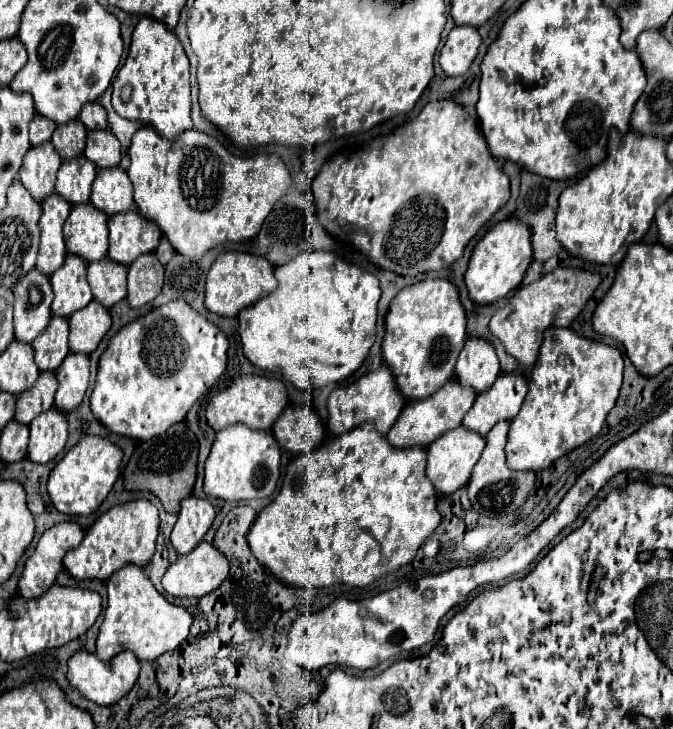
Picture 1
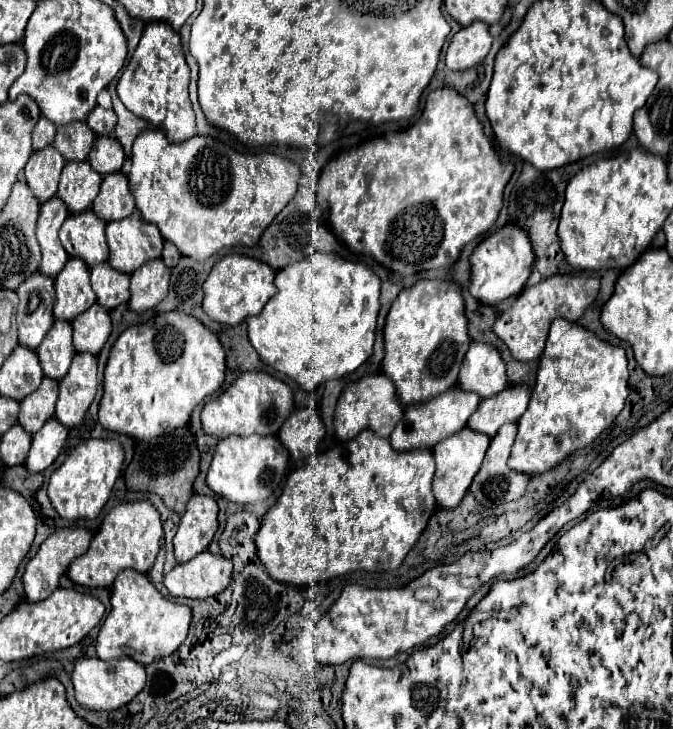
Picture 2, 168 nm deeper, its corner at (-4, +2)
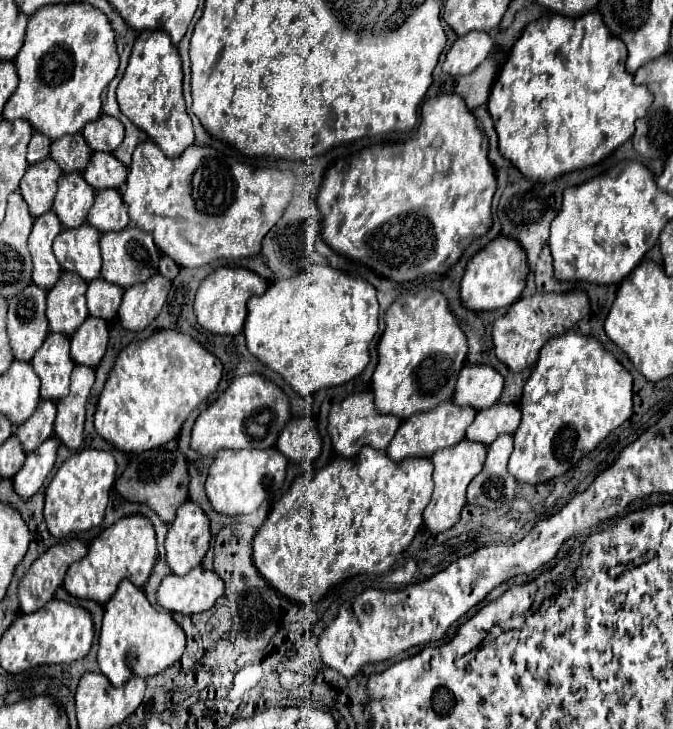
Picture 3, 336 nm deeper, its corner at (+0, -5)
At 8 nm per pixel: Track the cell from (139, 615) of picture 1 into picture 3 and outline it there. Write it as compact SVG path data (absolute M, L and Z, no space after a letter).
M129 580L121 582L105 606L103 628L99 636L99 668L113 686L123 686L131 676L149 678L175 664L185 650L185 632L169 612L155 610L141 588Z

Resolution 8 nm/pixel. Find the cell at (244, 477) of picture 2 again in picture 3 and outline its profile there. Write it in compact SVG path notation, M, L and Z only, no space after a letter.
M277 448L269 450L221 450L211 468L205 482L207 498L215 512L227 514L227 516L239 516L239 514L251 514L255 512L273 492L277 492L285 480L285 468L287 460L283 454L279 454Z

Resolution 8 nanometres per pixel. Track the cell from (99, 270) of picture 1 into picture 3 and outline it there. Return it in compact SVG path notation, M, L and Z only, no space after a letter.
M95 278L93 282L89 282L87 308L91 316L103 318L103 320L115 318L121 298L123 298L121 286L113 286L111 282L105 282L103 278Z

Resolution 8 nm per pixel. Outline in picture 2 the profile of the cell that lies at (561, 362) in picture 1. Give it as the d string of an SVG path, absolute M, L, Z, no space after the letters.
M555 319L539 361L529 407L519 419L519 433L511 449L509 467L539 475L559 465L573 451L587 447L623 409L629 395L627 379L625 349L601 341L577 323Z

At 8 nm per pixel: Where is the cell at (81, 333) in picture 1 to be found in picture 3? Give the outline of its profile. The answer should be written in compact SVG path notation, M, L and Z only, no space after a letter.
M89 316L83 322L83 326L77 328L77 332L71 336L71 358L77 364L95 368L107 350L107 342L109 342L107 322Z

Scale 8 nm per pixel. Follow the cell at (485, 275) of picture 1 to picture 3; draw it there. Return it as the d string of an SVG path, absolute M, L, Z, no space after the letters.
M497 236L467 262L465 274L461 278L461 302L465 308L475 312L511 306L513 302L517 302L517 298L525 288L527 272L529 266L527 266L525 250L521 250L521 244L513 242L513 238Z

